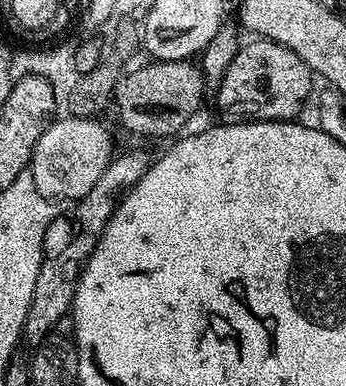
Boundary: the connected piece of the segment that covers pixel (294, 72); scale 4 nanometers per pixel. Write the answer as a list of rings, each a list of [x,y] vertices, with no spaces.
[[[249,40],[245,47],[234,56],[229,62],[229,67],[225,70],[225,75],[221,78],[221,87],[217,90],[217,110],[221,113],[220,121],[228,124],[231,122],[287,122],[298,117],[297,114],[305,106],[305,101],[309,98],[309,93],[313,90],[313,82],[315,83],[315,75],[307,64],[303,64],[303,60],[299,60],[299,56],[295,52],[291,52],[287,48],[280,46],[278,42],[270,42],[268,40]]]

